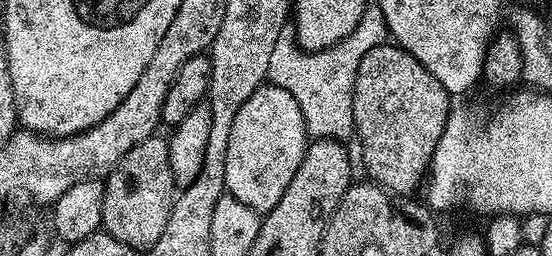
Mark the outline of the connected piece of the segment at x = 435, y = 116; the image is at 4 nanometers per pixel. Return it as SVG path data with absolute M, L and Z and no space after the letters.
M387 43L376 47L372 51L368 51L368 55L364 55L364 59L360 63L360 71L356 71L356 83L354 84L354 98L352 99L352 107L354 108L354 133L358 141L362 144L362 165L366 168L366 173L371 182L375 185L382 186L383 189L395 195L414 195L414 192L427 180L430 172L430 156L436 151L436 143L440 143L440 135L446 130L446 121L450 117L452 108L452 94L444 91L444 87L440 87L440 79L436 79L436 75L432 75L432 71L428 71L428 67L424 67L418 60L408 51L401 49L396 43Z

